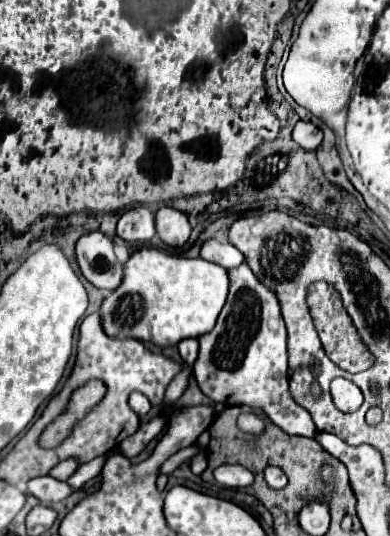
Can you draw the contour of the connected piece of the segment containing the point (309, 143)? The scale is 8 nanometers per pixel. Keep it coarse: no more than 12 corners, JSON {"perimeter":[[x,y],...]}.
{"perimeter":[[298,121],[292,139],[304,151],[316,151],[322,131]]}

